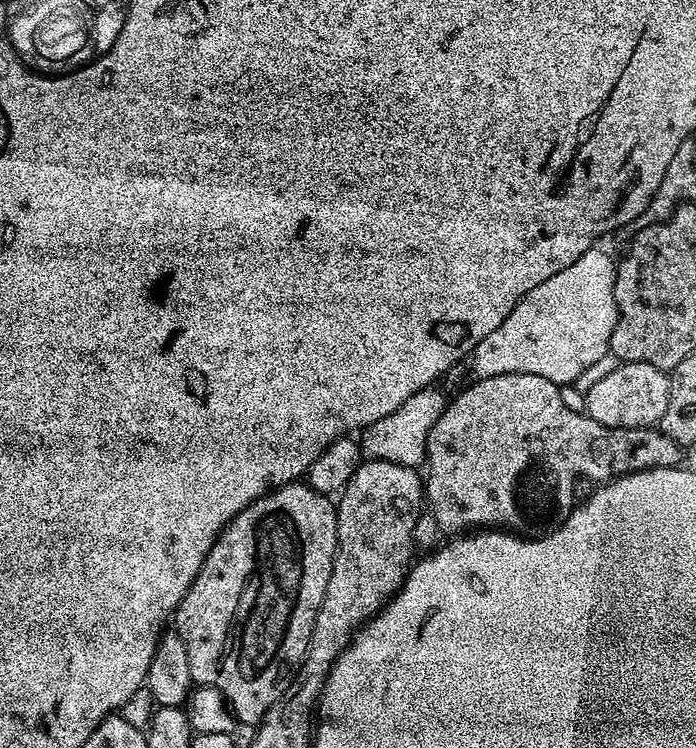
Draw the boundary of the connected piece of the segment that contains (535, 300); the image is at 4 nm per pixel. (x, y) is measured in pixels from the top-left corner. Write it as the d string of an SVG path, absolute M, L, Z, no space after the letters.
M593 246L578 258L566 270L558 270L554 278L546 278L542 286L534 286L530 294L526 294L506 314L506 322L498 326L491 334L486 334L478 346L474 346L470 357L472 376L490 378L494 374L538 374L558 385L573 385L584 370L589 369L598 358L609 353L610 334L614 334L616 325L616 299L614 298L614 278L616 277L615 259L611 260L600 246Z

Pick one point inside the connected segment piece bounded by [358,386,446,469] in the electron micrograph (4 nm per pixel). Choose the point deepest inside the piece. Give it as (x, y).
(402, 437)

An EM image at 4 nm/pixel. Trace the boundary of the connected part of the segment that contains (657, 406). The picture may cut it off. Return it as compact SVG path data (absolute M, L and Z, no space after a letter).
M619 363L614 372L605 376L585 394L585 413L607 428L653 427L664 416L669 404L669 382L669 375L650 363Z

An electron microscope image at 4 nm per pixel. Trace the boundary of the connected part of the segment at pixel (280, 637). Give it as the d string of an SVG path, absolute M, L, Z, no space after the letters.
M306 482L283 484L280 488L275 488L274 491L258 498L250 506L246 506L246 510L242 510L224 527L224 531L214 542L210 554L206 554L190 590L186 590L182 602L176 607L174 630L180 635L182 642L186 642L186 655L190 658L190 674L193 681L197 685L221 692L237 721L255 726L259 725L268 713L269 708L280 699L280 694L286 687L286 681L293 675L294 669L303 664L304 655L307 654L312 641L316 612L322 606L322 598L326 598L326 586L330 586L330 574L335 557L336 504L327 495L313 490Z

